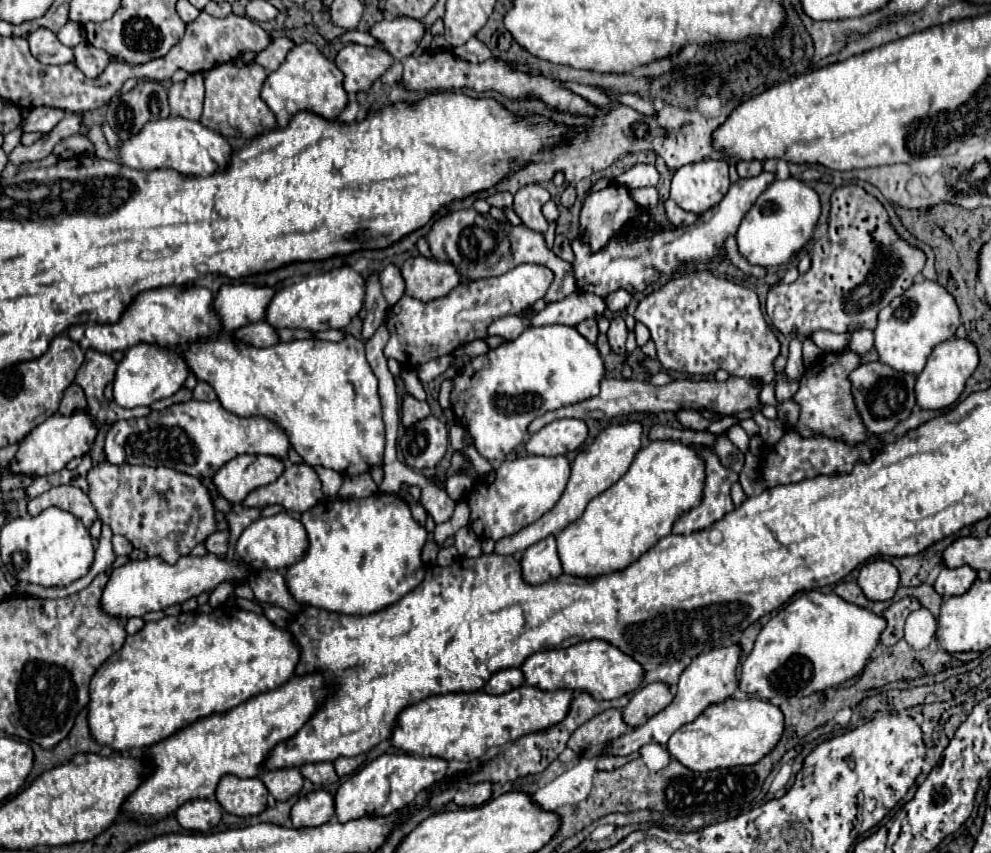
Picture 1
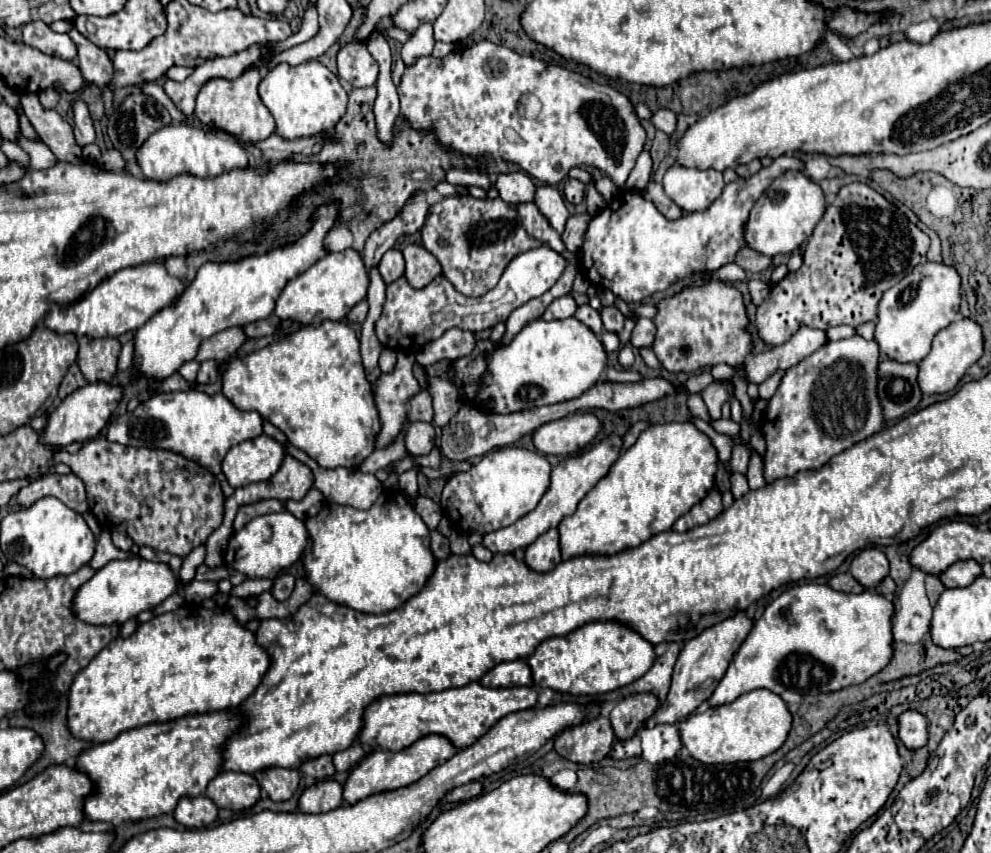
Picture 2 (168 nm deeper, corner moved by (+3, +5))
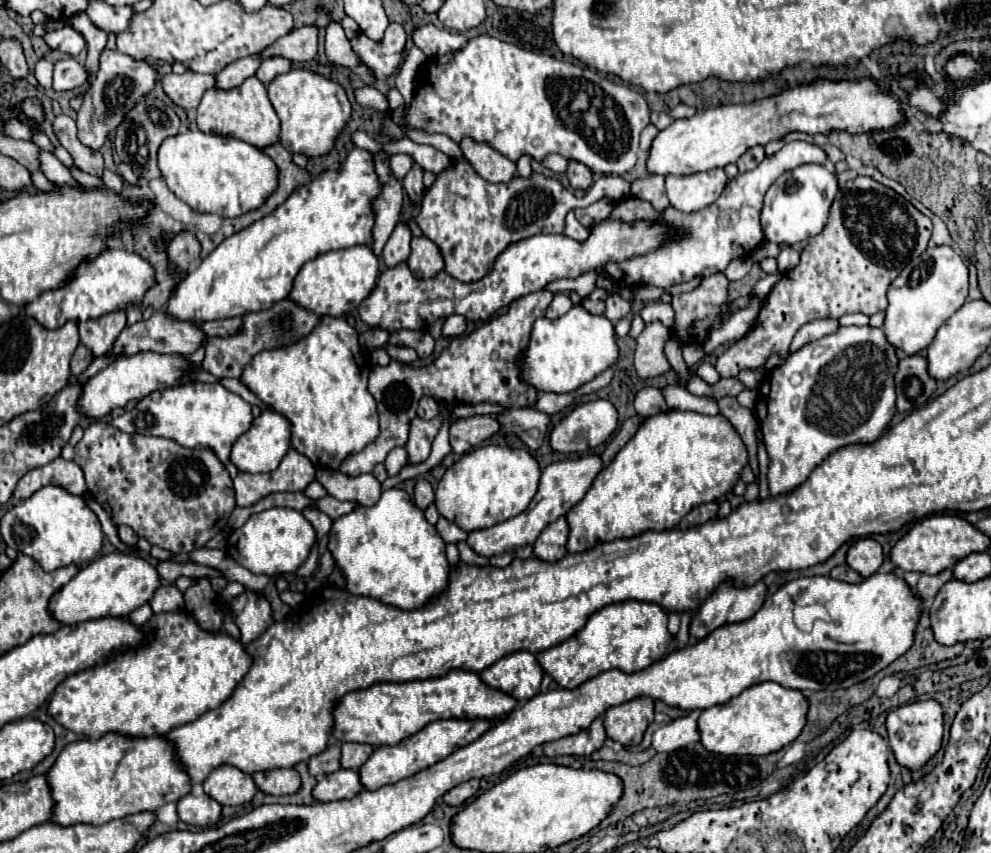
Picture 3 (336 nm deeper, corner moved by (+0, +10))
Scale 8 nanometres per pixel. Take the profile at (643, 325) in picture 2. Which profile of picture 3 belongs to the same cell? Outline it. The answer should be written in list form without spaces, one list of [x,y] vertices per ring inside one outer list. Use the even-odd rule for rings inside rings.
[[[654,321],[648,323],[646,329],[636,339],[636,351],[634,351],[634,367],[636,373],[646,377],[658,377],[666,371],[670,371],[670,363],[664,355],[664,343],[670,337],[670,329],[666,329],[662,323]]]

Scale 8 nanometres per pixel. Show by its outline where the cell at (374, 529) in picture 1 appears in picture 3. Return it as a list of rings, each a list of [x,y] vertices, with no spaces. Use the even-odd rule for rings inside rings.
[[[396,487],[384,491],[374,507],[358,507],[348,515],[338,517],[332,523],[328,543],[328,549],[332,551],[336,565],[344,571],[348,579],[346,589],[350,593],[374,597],[398,609],[420,609],[428,601],[432,601],[432,597],[440,597],[440,593],[448,589],[450,565],[444,547],[446,543],[442,541],[442,537],[438,537],[436,527],[426,521],[424,513],[410,501],[410,495]]]

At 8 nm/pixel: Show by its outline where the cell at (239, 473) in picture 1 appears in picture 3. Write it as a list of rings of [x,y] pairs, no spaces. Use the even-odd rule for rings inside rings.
[[[262,409],[262,413],[252,421],[252,427],[248,429],[248,433],[240,435],[238,441],[234,443],[230,461],[240,471],[270,473],[280,465],[288,447],[290,447],[290,421],[282,413],[276,413],[272,409]]]

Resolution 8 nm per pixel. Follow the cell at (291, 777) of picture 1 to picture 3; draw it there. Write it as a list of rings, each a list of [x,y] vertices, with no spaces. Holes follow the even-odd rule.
[[[272,769],[252,775],[258,789],[268,795],[286,795],[300,789],[300,775],[296,769]]]

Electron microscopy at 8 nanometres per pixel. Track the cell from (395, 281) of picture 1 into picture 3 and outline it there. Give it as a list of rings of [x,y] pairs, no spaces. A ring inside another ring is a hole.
[[[398,221],[392,235],[390,235],[390,239],[388,239],[388,243],[382,249],[382,259],[388,267],[394,267],[394,265],[404,263],[408,259],[410,239],[412,239],[410,227],[404,221]]]

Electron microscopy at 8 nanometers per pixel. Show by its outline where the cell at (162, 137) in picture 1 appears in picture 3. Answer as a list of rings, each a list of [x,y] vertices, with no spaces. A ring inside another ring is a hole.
[[[188,129],[166,139],[158,151],[158,167],[170,191],[198,213],[240,217],[258,209],[276,191],[276,163],[260,149],[234,137]]]

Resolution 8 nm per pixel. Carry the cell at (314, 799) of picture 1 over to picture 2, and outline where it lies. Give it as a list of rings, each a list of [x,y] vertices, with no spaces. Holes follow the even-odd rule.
[[[335,780],[315,782],[313,786],[303,790],[303,794],[299,798],[299,812],[303,812],[303,814],[321,814],[321,812],[335,810],[343,804],[341,792],[343,792],[343,788]]]

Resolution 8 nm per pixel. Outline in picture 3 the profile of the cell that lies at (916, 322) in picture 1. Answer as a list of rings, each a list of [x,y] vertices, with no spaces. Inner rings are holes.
[[[948,245],[928,247],[920,257],[914,257],[888,289],[888,309],[884,321],[886,339],[906,355],[916,355],[926,349],[938,327],[954,315],[968,297],[968,265]]]

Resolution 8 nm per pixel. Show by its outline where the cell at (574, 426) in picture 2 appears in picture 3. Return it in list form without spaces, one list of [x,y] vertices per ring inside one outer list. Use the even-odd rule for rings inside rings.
[[[606,399],[570,411],[552,431],[550,445],[560,453],[584,453],[606,443],[618,427],[618,413]]]

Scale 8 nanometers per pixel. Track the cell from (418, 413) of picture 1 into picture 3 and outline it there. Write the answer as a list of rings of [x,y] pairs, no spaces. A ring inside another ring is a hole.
[[[422,397],[422,399],[420,399],[418,415],[420,415],[422,419],[434,419],[438,413],[440,413],[440,407],[438,407],[438,403],[436,403],[432,397]]]

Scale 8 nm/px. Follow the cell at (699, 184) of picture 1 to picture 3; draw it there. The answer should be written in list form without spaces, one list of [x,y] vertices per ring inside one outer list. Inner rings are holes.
[[[710,169],[688,177],[668,175],[666,193],[674,209],[682,213],[694,213],[714,203],[722,195],[726,183],[728,179],[724,175],[724,169]]]

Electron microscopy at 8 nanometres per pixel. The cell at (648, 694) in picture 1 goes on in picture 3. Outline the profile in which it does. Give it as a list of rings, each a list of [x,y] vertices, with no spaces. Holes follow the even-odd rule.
[[[638,697],[612,707],[604,713],[604,729],[612,741],[620,741],[624,747],[638,745],[646,727],[654,721],[654,701],[650,697]]]

